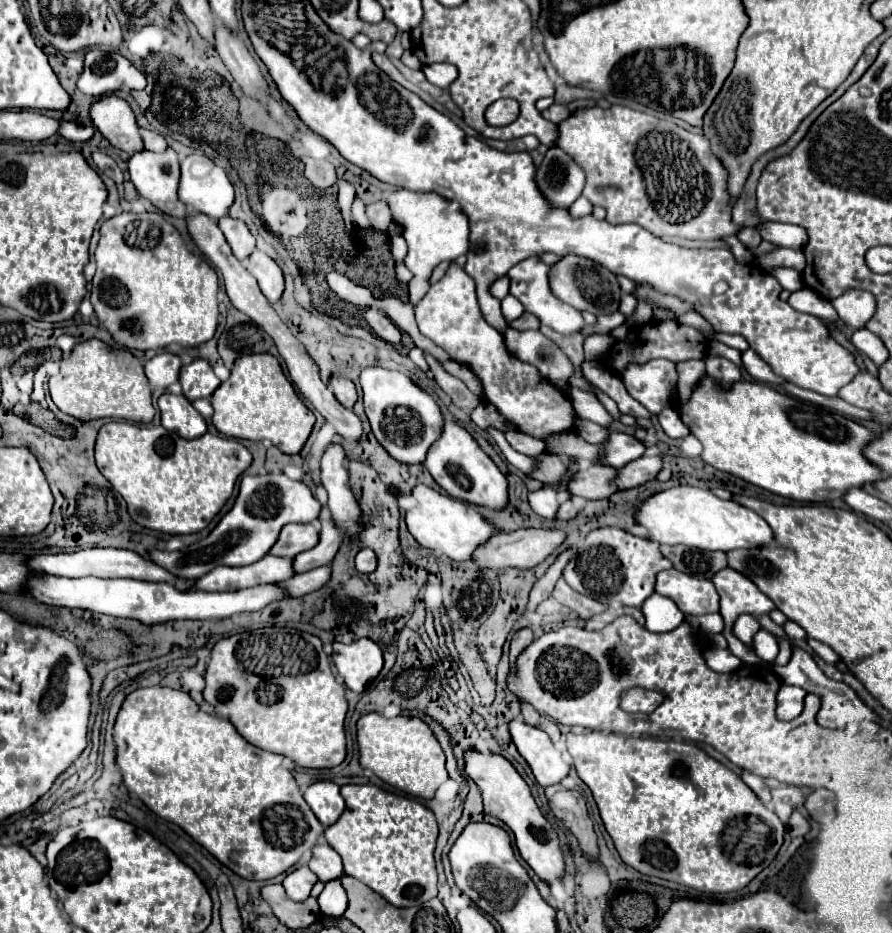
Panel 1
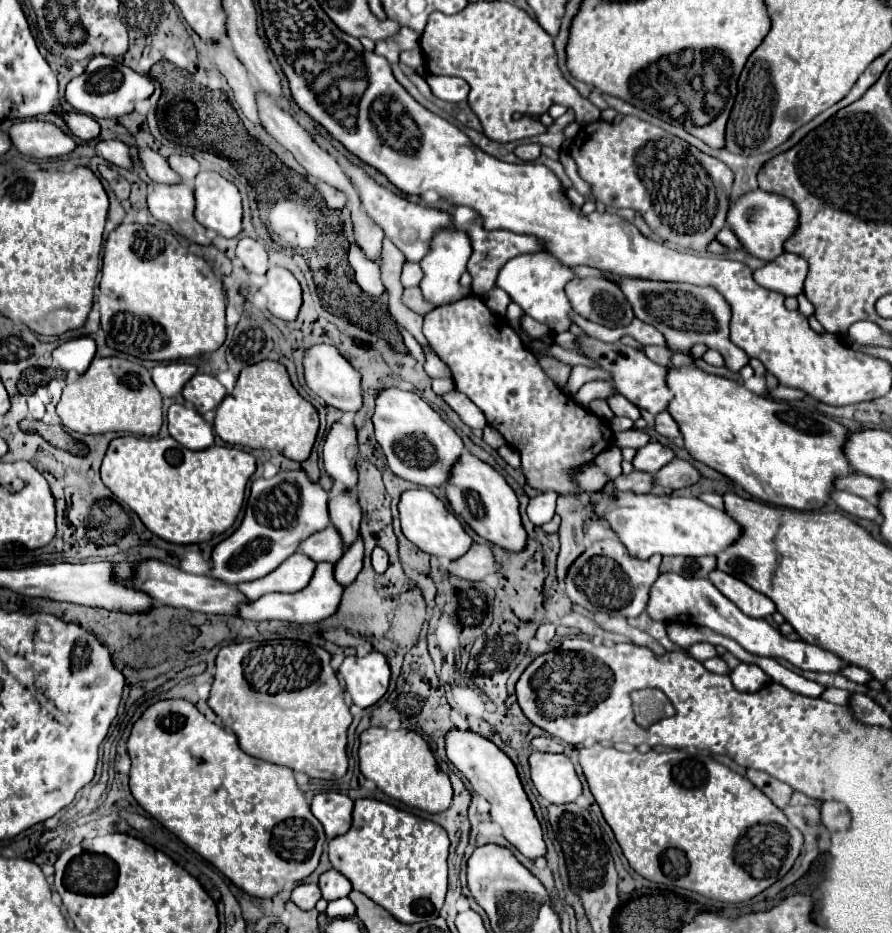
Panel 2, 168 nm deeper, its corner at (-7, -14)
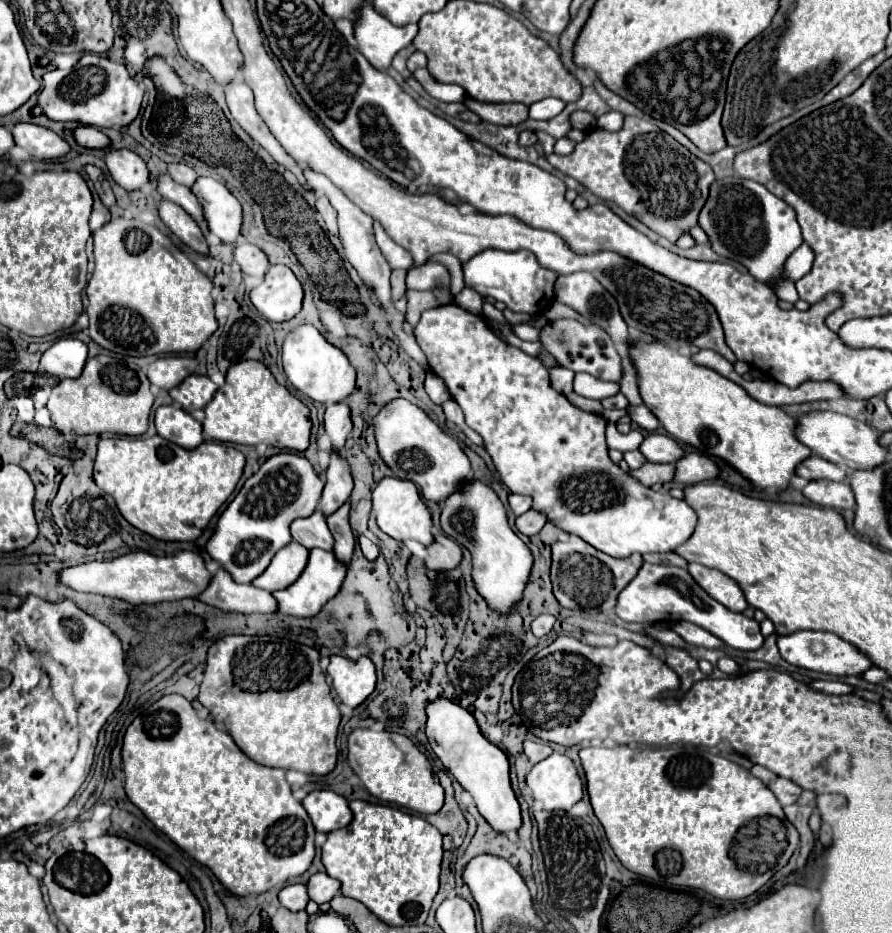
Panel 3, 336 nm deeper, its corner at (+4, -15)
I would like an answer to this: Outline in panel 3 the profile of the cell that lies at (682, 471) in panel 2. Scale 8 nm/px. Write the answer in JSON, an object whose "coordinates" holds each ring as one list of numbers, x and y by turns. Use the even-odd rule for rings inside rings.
{"coordinates":[[687,454,675,462,675,476,673,482,677,484,697,484,703,480,713,480,717,476,717,466,709,456,703,454]]}

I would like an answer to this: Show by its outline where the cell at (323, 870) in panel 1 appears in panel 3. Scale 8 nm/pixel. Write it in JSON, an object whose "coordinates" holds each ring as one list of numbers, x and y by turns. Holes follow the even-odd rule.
{"coordinates":[[313,874,307,882,309,898,317,904,331,902,331,898,339,892,339,880,327,876,327,874]]}

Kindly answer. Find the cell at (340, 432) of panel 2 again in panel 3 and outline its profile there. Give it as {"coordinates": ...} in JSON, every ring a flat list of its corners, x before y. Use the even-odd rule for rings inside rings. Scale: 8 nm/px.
{"coordinates":[[345,402,327,406,323,420,325,420,325,434,331,438,333,452,341,452,353,426,349,418,349,406]]}

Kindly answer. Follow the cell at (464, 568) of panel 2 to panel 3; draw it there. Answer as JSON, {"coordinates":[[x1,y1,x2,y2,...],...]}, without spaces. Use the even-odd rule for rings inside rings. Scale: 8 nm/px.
{"coordinates":[[437,534,435,536,435,544,431,544,427,548,427,560,425,560,425,564,431,570,445,572,445,570,459,568,461,558,463,558,461,546,453,538,449,538,445,534]]}

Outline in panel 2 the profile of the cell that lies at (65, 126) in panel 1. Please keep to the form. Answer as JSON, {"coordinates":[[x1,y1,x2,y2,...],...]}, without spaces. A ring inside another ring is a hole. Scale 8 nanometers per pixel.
{"coordinates":[[100,141,100,143,96,145,96,151,98,151,104,159,108,159,112,165,116,165,116,167,122,167,122,169,128,169,128,171,134,169,130,149,128,149,128,145,124,145,122,141]]}

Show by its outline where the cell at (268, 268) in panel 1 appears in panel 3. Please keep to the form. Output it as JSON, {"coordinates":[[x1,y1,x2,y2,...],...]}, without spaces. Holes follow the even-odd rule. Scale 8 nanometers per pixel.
{"coordinates":[[271,266,265,280,251,290,251,302,271,322,291,320,303,302,303,288,295,274,283,266]]}

